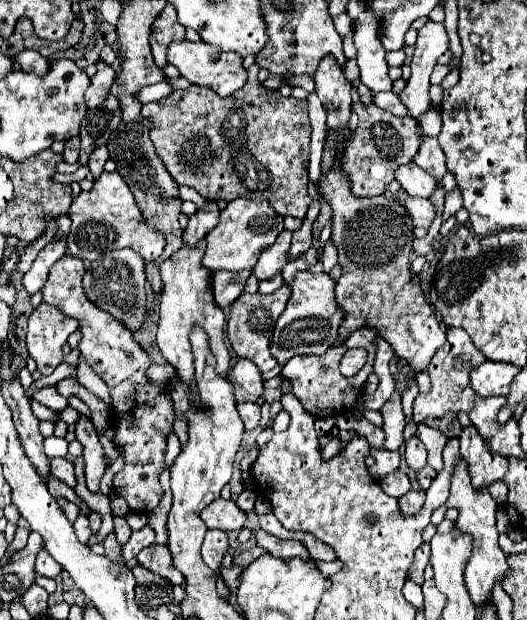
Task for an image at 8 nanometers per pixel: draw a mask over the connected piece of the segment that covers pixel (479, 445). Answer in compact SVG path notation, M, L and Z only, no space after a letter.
M474 426L464 428L460 434L462 454L468 454L468 470L475 488L489 486L502 480L508 470L508 460L502 456L490 454L486 442Z

